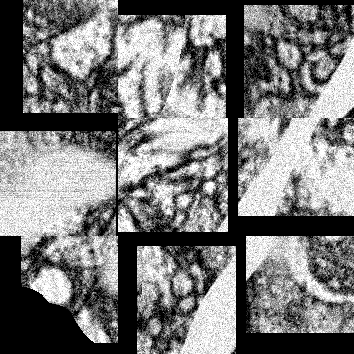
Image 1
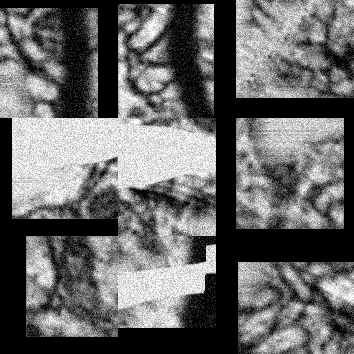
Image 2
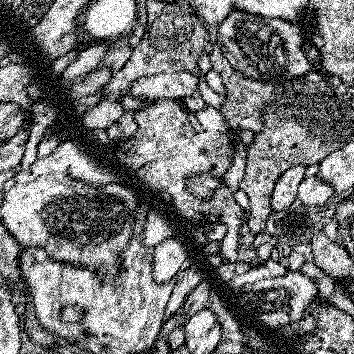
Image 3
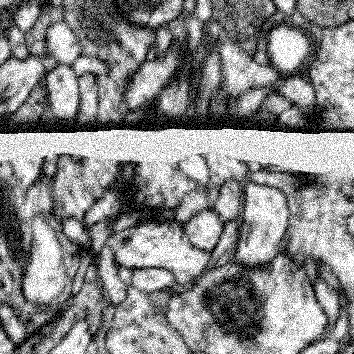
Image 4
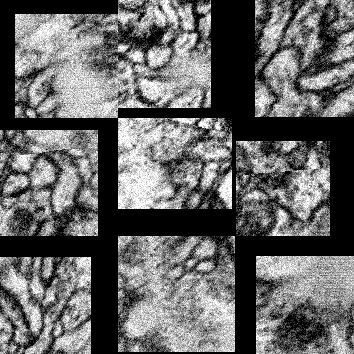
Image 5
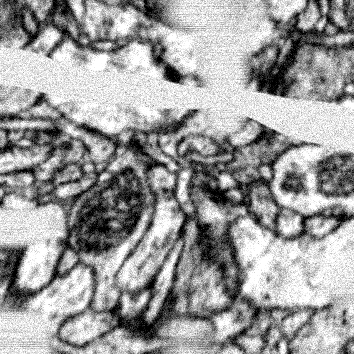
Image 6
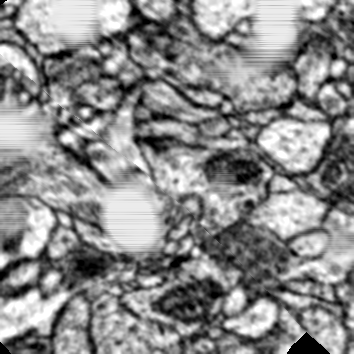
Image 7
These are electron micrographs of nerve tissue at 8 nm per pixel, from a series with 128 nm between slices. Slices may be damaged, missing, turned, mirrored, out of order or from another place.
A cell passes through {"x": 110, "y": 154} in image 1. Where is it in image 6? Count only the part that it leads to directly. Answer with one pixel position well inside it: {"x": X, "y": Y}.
{"x": 108, "y": 222}

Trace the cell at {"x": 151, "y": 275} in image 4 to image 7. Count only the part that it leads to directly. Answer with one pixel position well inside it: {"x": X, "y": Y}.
{"x": 311, "y": 246}

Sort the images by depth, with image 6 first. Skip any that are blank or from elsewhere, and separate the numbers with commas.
6, 1, 7, 3, 4, 2, 5

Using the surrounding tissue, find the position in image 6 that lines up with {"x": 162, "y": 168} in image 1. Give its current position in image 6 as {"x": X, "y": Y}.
{"x": 191, "y": 182}

